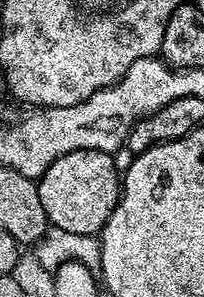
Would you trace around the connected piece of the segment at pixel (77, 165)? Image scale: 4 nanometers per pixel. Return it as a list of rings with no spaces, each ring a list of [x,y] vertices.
[[[82,149],[63,155],[55,160],[37,181],[38,198],[45,211],[48,224],[57,231],[75,235],[96,236],[101,233],[113,207],[119,201],[121,175],[115,165],[116,158],[100,149]]]

